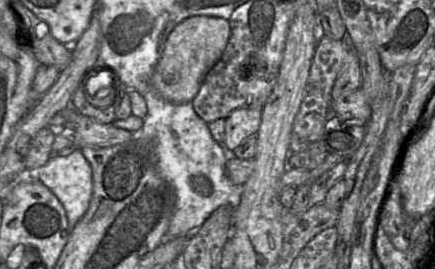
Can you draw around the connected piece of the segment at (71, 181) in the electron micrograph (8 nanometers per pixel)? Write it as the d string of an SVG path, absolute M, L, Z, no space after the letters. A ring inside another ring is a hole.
M80 149L67 156L51 156L38 168L31 178L37 179L46 186L63 205L69 229L71 230L87 211L93 189L92 169Z

